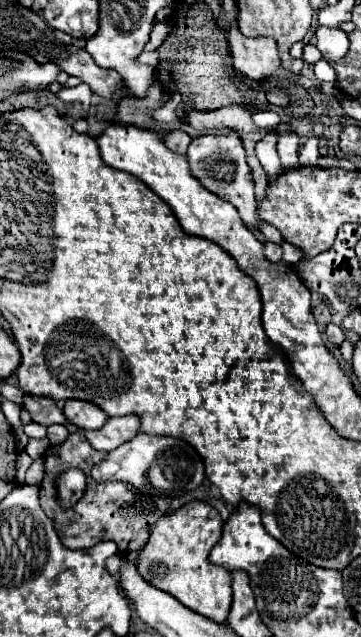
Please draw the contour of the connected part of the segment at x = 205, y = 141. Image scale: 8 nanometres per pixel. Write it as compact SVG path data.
M201 134L201 136L193 138L191 144L189 144L187 160L189 160L191 174L209 192L213 192L219 198L231 202L239 210L243 222L249 228L261 230L263 238L269 240L269 242L275 242L275 244L283 242L279 230L273 224L259 220L259 206L257 206L257 200L255 200L255 192L253 192L253 188L255 188L253 172L251 172L251 166L247 164L247 154L245 154L243 142L241 142L241 138L237 138L237 134Z

